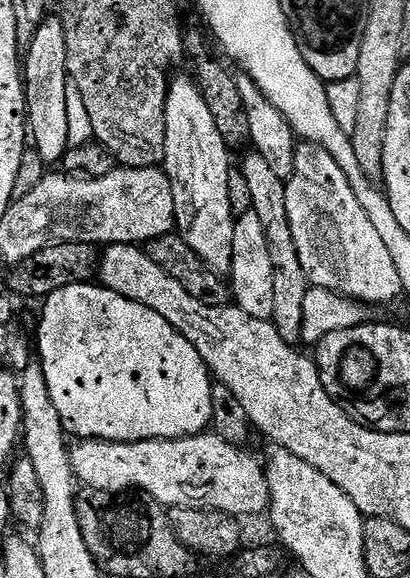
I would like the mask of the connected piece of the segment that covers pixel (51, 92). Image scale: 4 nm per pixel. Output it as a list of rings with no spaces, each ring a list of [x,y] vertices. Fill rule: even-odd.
[[[46,17],[23,57],[25,110],[31,147],[43,157],[46,165],[60,164],[70,145],[67,141],[67,85],[71,82],[67,69],[67,37],[60,18]]]

